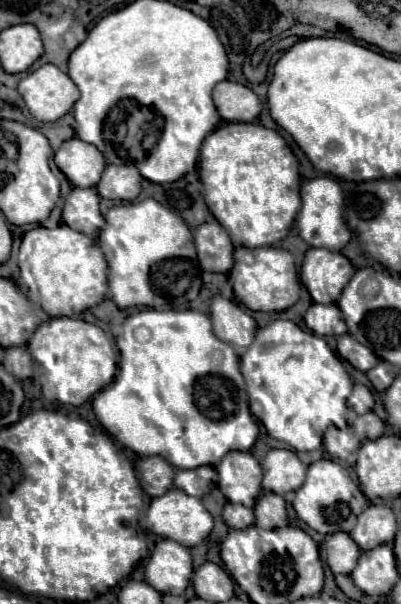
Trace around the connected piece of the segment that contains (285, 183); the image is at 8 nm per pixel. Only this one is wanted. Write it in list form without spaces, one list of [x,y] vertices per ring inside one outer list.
[[[233,122],[213,130],[201,146],[199,178],[203,182],[203,198],[211,214],[227,230],[230,238],[247,248],[273,246],[275,242],[283,240],[301,207],[299,162],[287,142],[275,130],[269,130],[261,124]]]

